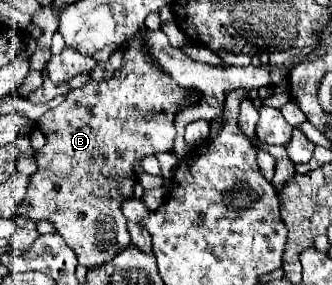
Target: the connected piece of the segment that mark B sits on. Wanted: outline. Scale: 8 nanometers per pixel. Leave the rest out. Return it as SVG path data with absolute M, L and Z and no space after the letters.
M137 35L125 51L121 69L117 69L111 79L91 79L83 87L71 89L57 109L47 111L39 119L39 129L45 133L47 143L35 153L39 169L31 175L27 195L17 207L17 213L27 215L33 221L49 219L57 233L75 251L79 265L85 265L87 269L95 269L99 263L113 259L131 243L121 205L127 199L133 199L133 187L137 185L135 167L145 155L155 155L163 149L173 151L177 135L175 117L183 107L193 107L191 93L173 83L173 79L143 53L143 45L143 37Z

